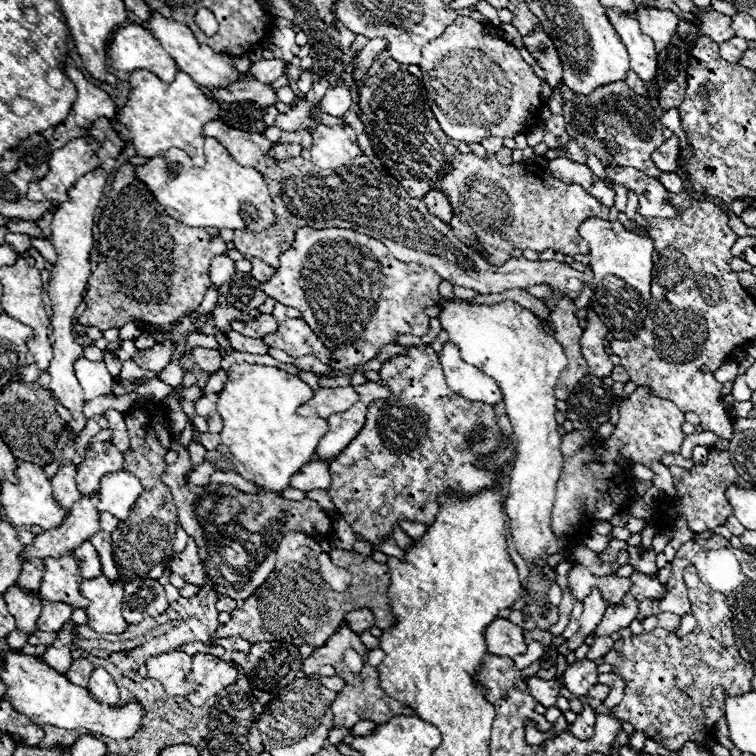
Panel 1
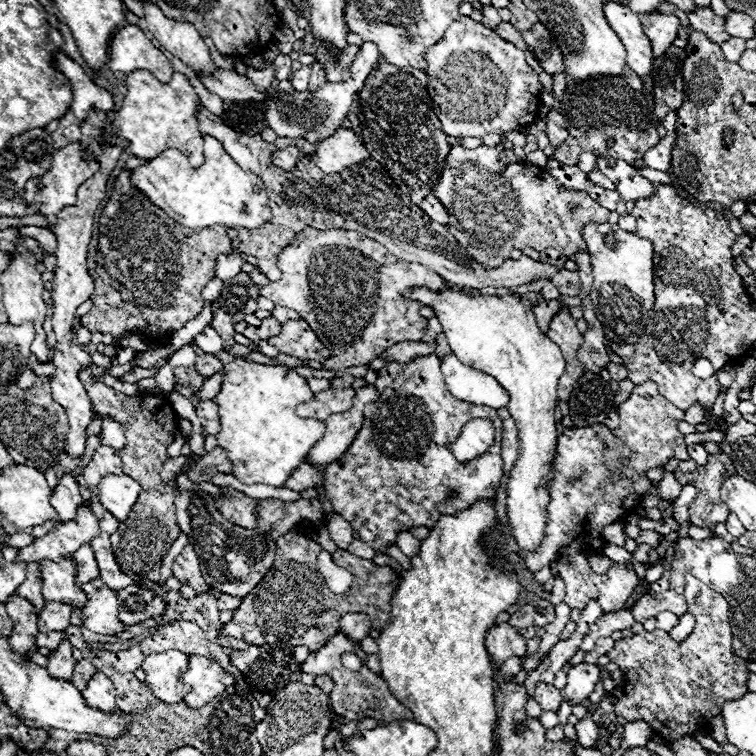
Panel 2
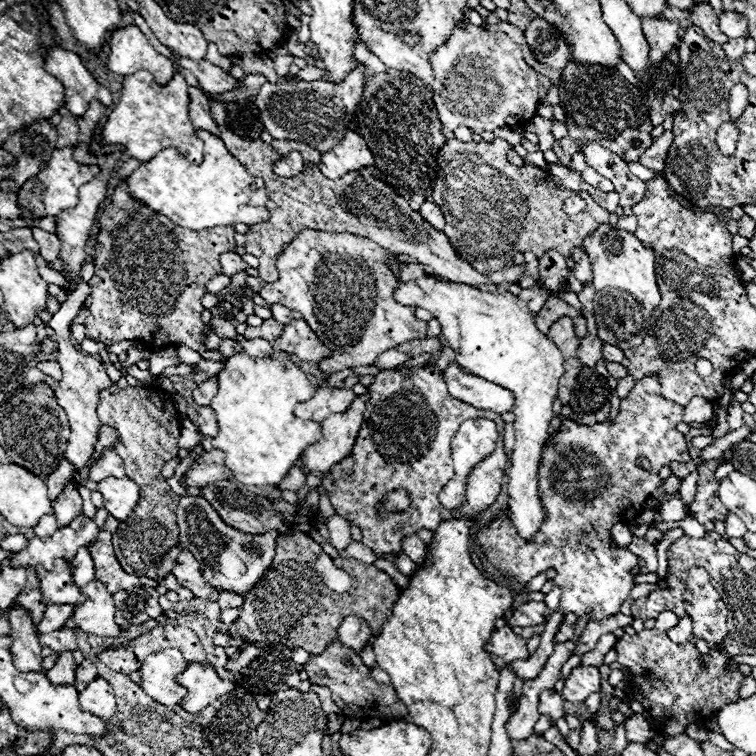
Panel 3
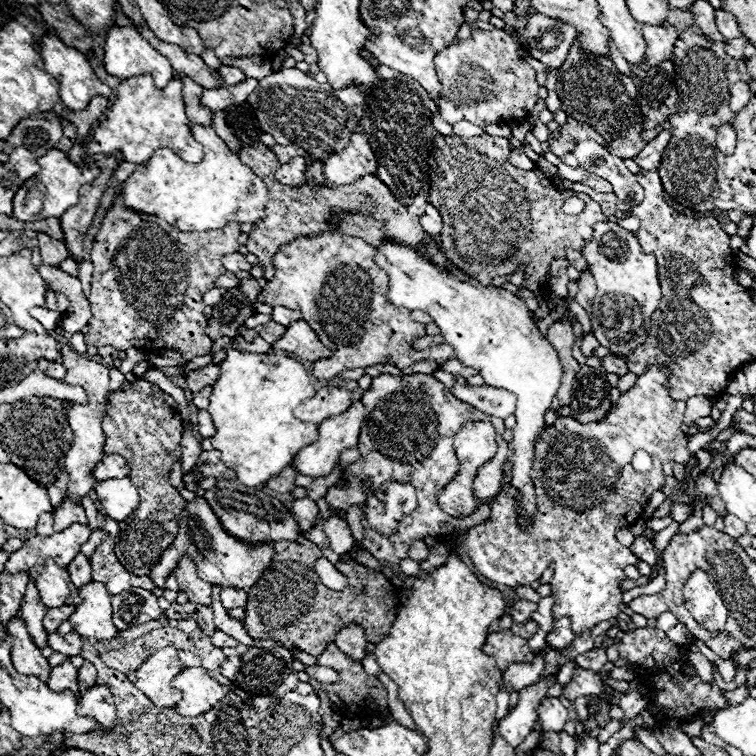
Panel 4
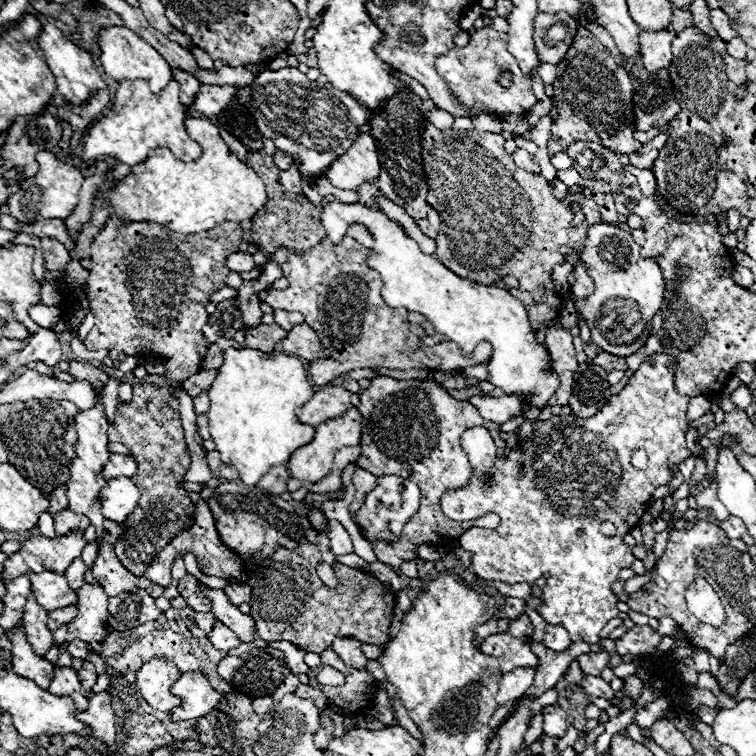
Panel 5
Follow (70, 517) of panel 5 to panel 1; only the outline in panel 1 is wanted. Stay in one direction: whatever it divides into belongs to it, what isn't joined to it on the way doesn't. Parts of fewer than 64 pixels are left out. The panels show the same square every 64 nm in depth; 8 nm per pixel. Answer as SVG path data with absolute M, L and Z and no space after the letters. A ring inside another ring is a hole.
M68 462L68 464L60 466L52 478L52 486L56 490L56 500L60 502L60 506L64 506L66 512L70 512L72 504L80 498L74 474L76 474L76 466Z

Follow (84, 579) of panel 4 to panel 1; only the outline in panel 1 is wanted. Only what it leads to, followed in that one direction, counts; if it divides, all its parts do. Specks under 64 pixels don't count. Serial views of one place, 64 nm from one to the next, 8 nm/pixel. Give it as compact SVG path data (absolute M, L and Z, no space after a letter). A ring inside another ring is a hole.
M84 542L80 548L74 550L76 556L80 558L80 566L82 566L82 578L92 578L92 576L100 576L102 568L100 568L100 556L96 552L96 548L92 546L92 542Z

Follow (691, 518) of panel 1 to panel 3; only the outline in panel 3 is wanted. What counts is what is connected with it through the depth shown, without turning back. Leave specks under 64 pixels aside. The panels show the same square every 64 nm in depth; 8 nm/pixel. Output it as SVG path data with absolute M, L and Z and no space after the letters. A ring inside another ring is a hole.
M716 458L716 460L708 460L706 464L700 464L696 468L698 472L698 492L694 502L690 504L690 516L696 518L700 524L706 522L716 522L716 520L726 520L728 510L726 506L720 502L718 498L718 486L720 480L716 480L714 472L720 464L724 464L724 458Z

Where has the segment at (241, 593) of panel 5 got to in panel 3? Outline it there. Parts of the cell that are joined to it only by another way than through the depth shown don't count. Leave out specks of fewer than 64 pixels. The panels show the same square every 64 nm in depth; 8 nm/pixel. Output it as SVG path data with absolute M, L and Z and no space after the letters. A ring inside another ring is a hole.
M224 590L218 592L218 606L222 610L226 610L226 608L240 608L242 602L244 602L244 598L240 594L230 594L230 592L224 592Z

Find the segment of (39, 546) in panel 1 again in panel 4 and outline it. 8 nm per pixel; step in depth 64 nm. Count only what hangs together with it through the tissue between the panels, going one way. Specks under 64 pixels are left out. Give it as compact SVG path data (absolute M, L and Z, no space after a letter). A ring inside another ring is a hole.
M72 524L64 532L54 532L52 536L34 536L26 540L18 552L10 554L6 570L16 574L34 566L42 566L48 560L54 560L60 566L68 566L90 534L92 530L88 524Z

